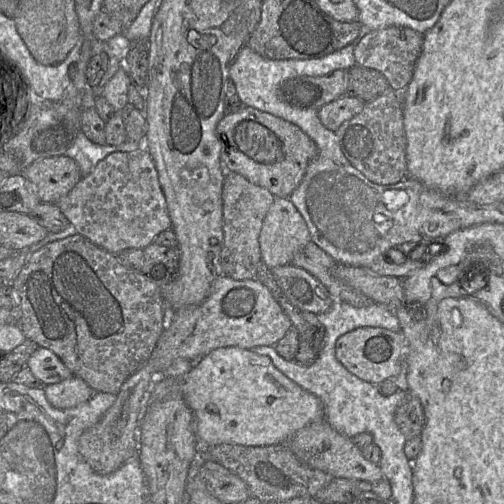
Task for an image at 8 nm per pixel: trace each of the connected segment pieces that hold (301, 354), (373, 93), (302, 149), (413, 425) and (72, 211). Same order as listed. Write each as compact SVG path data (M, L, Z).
M302 311L302 318L306 324L306 330L299 334L299 344L294 360L301 366L310 366L321 351L325 328L314 313Z
M355 65L348 70L348 87L346 95L357 98L364 103L381 96L389 89L389 84L382 73L377 70Z
M243 106L235 112L226 113L217 124L216 133L224 169L240 174L251 183L267 189L275 197L289 198L302 181L309 162L317 155L316 144L299 127L253 107Z
M410 390L406 391L401 405L396 408L394 421L407 440L421 435L425 424L423 406Z
M148 150L109 154L56 205L78 234L115 255L129 248L144 249L160 232L172 226L158 173Z

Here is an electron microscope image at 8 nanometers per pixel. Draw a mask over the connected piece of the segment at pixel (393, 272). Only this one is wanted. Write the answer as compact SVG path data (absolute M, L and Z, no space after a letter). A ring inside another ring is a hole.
M419 240L397 245L372 262L368 269L381 276L405 278L422 268L444 248L442 243Z

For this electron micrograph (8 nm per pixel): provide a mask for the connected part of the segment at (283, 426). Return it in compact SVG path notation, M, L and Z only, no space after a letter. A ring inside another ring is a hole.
M239 347L217 348L194 362L181 383L187 405L194 415L194 433L201 445L236 444L270 446L285 444L298 430L323 419L321 401L277 370L268 357Z

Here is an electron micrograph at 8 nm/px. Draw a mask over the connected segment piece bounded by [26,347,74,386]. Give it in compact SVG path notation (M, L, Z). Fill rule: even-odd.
M38 347L27 361L26 367L44 386L61 382L73 375L61 359L51 350Z

